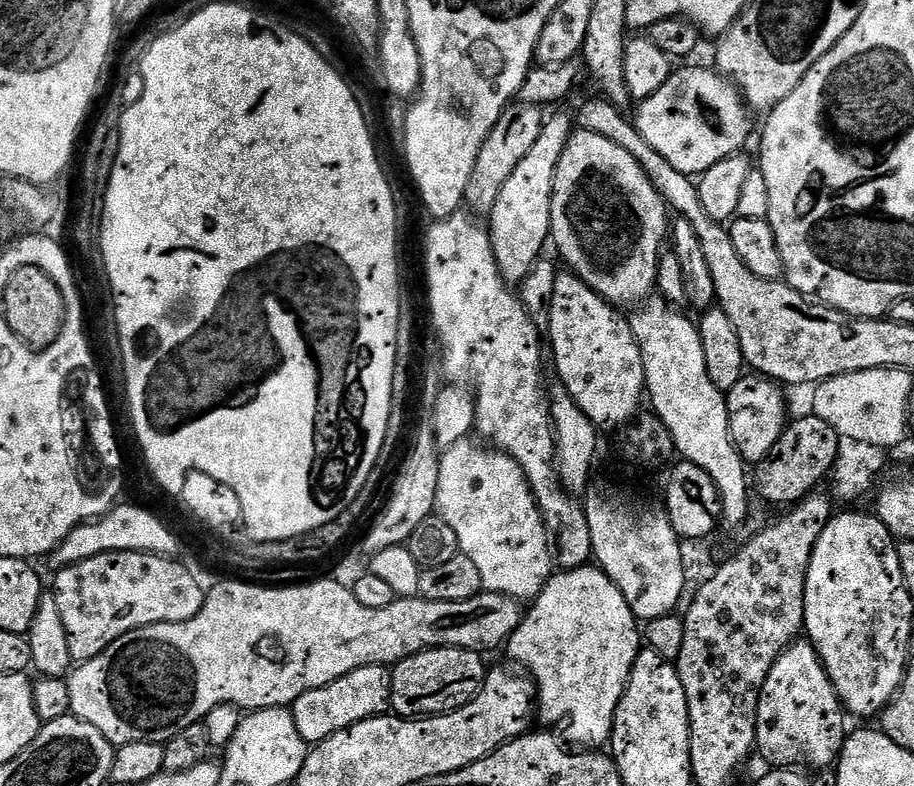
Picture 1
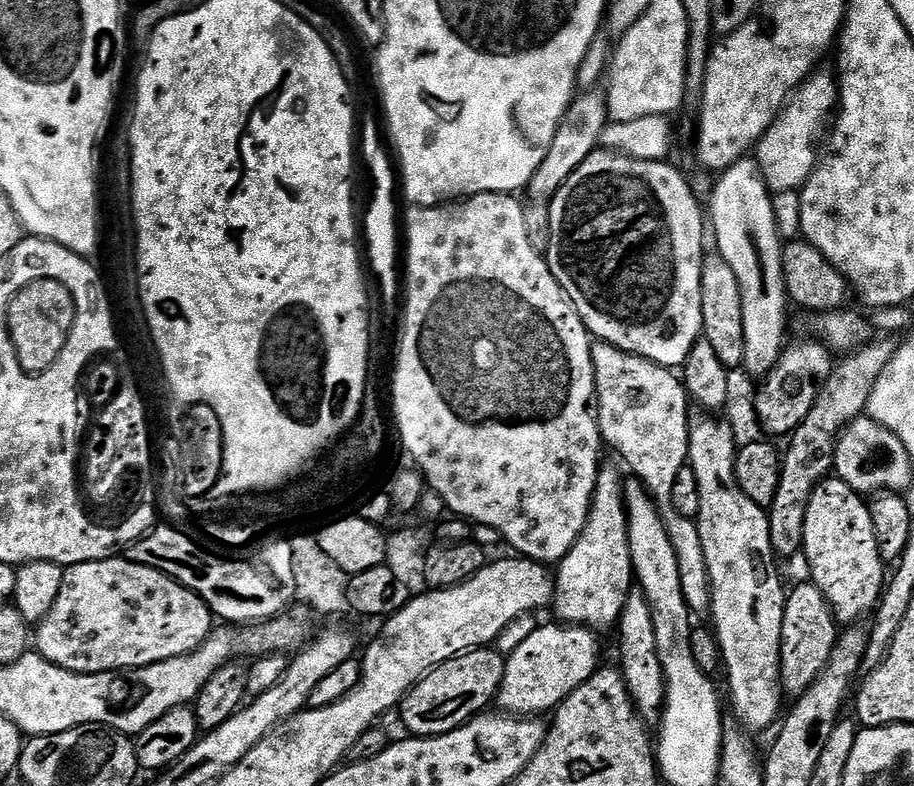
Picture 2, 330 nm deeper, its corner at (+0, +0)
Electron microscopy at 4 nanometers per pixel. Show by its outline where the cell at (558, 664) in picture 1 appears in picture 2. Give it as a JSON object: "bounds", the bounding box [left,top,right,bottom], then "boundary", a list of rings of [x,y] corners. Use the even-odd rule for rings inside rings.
{"bounds":[554,466,634,626],"boundary":[[[608,466],[601,467],[600,473],[596,476],[596,489],[592,495],[592,505],[588,511],[588,521],[582,530],[582,534],[574,542],[574,546],[570,551],[564,555],[563,560],[559,561],[557,571],[554,576],[554,609],[561,616],[559,619],[564,622],[571,622],[576,626],[597,626],[596,624],[612,624],[615,625],[619,621],[622,610],[626,606],[626,598],[628,593],[634,587],[634,573],[632,571],[632,559],[630,558],[630,546],[628,545],[628,509],[624,503],[624,486],[625,481],[620,480],[620,472],[616,468],[608,468]]]}

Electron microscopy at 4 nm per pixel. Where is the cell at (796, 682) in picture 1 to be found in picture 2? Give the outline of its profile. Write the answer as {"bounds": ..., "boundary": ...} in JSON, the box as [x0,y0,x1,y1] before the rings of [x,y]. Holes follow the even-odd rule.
{"bounds":[780,582,838,694],"boundary":[[[805,582],[787,593],[784,601],[784,617],[782,618],[782,638],[780,639],[780,683],[785,693],[799,694],[807,690],[820,671],[828,664],[830,654],[838,639],[838,621],[832,611],[828,599],[817,589],[815,584]]]}

